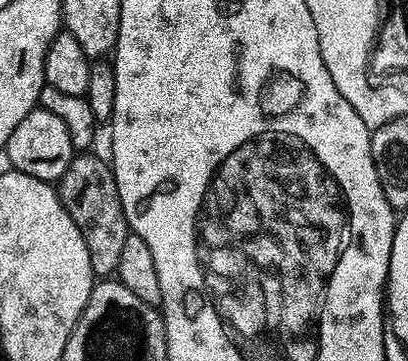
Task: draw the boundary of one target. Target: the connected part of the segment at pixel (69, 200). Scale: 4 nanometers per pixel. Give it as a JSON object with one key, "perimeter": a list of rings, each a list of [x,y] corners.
{"perimeter":[[[80,153],[72,158],[66,173],[58,181],[58,194],[66,213],[70,213],[86,241],[93,276],[112,277],[116,275],[130,228],[111,166],[92,154],[96,153]]]}

